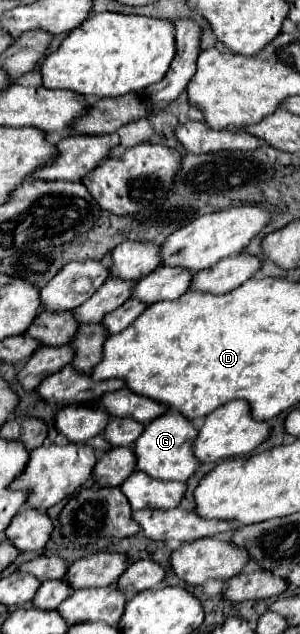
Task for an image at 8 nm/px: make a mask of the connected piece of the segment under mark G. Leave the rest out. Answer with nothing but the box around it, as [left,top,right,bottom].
[133,411,199,481]

